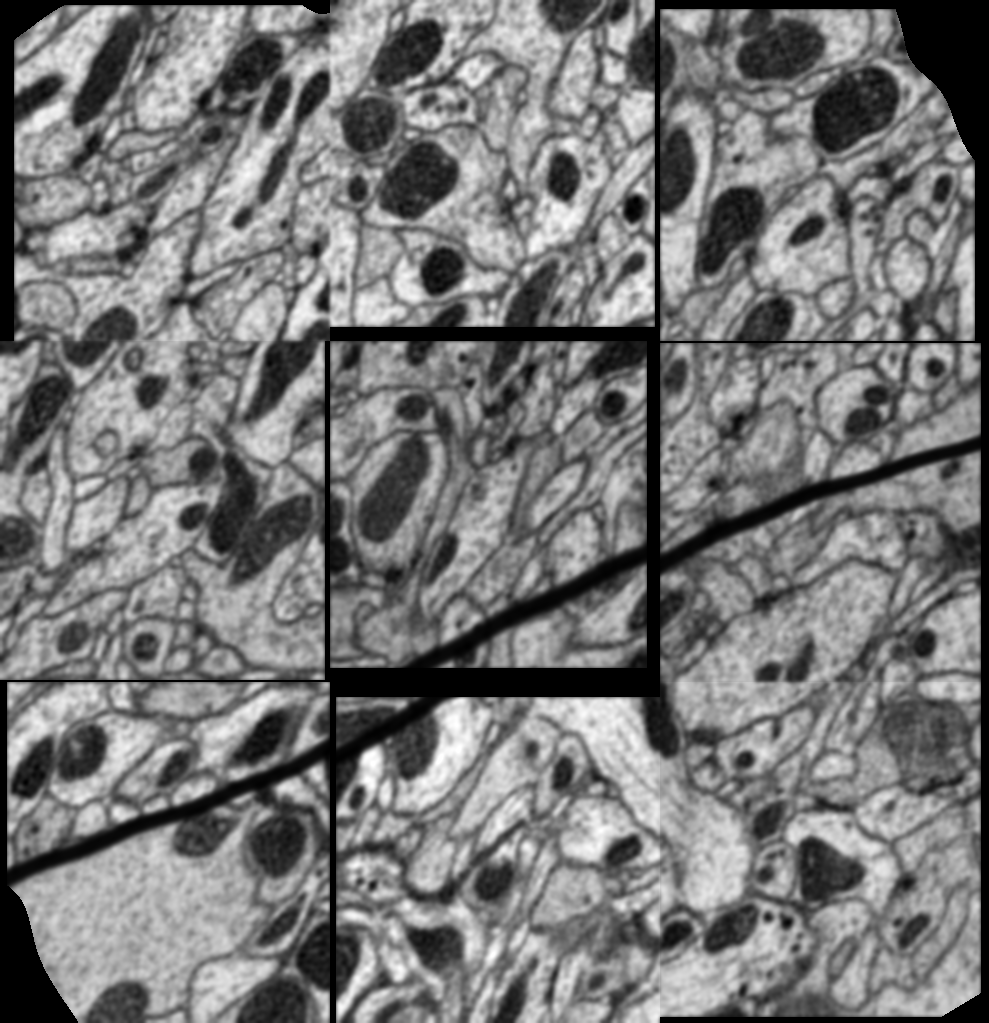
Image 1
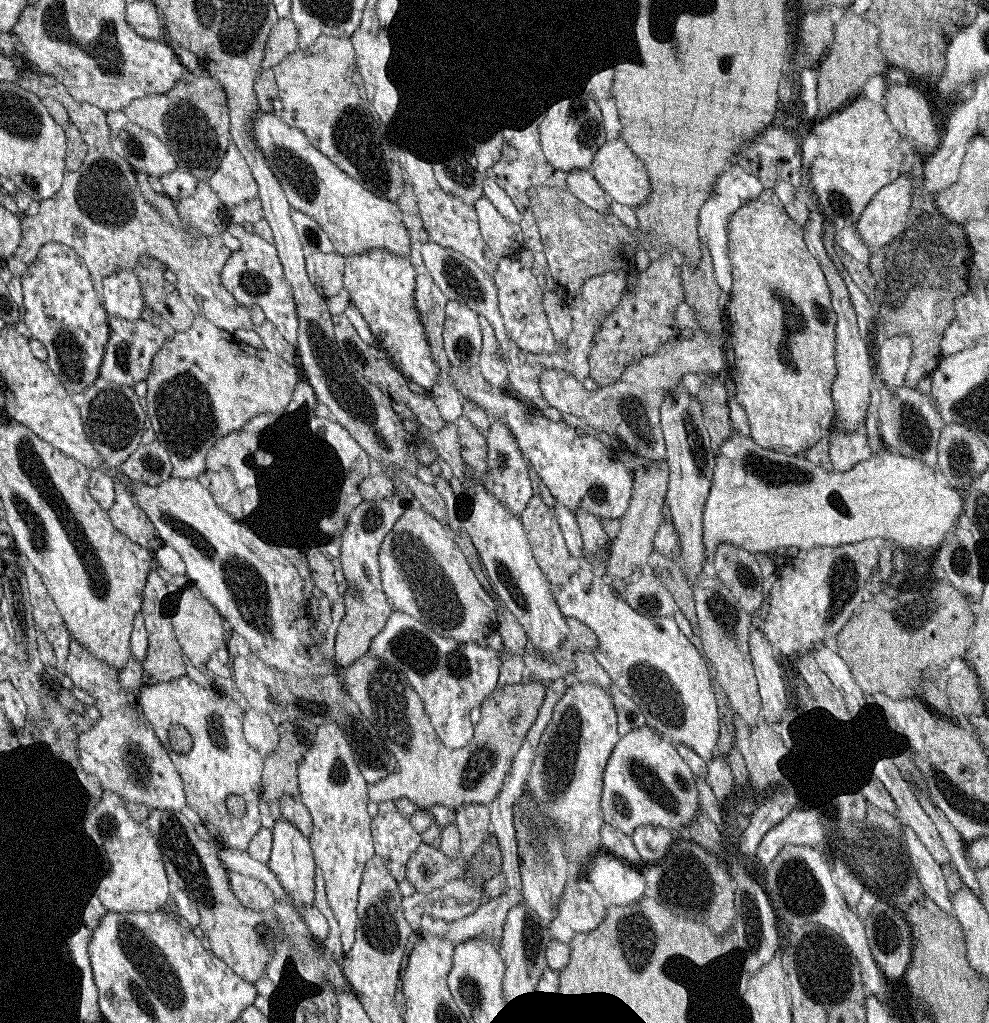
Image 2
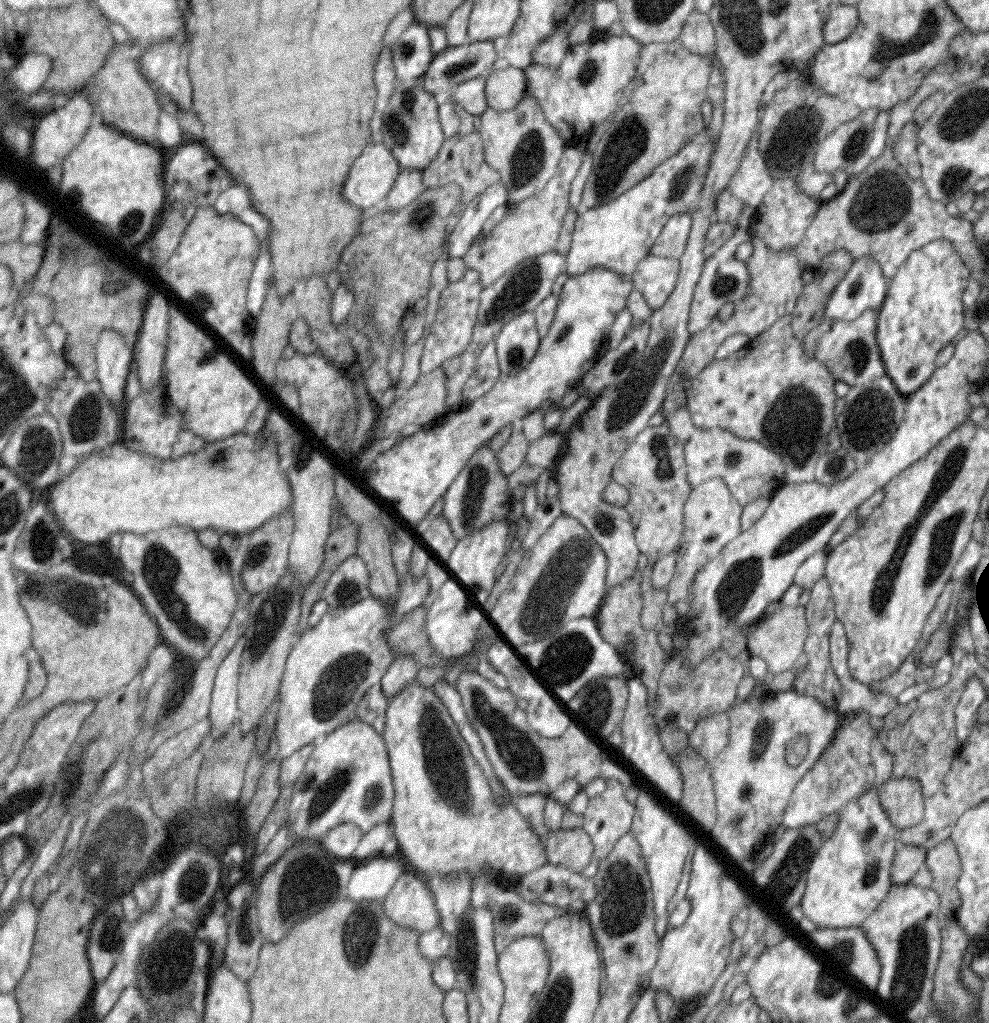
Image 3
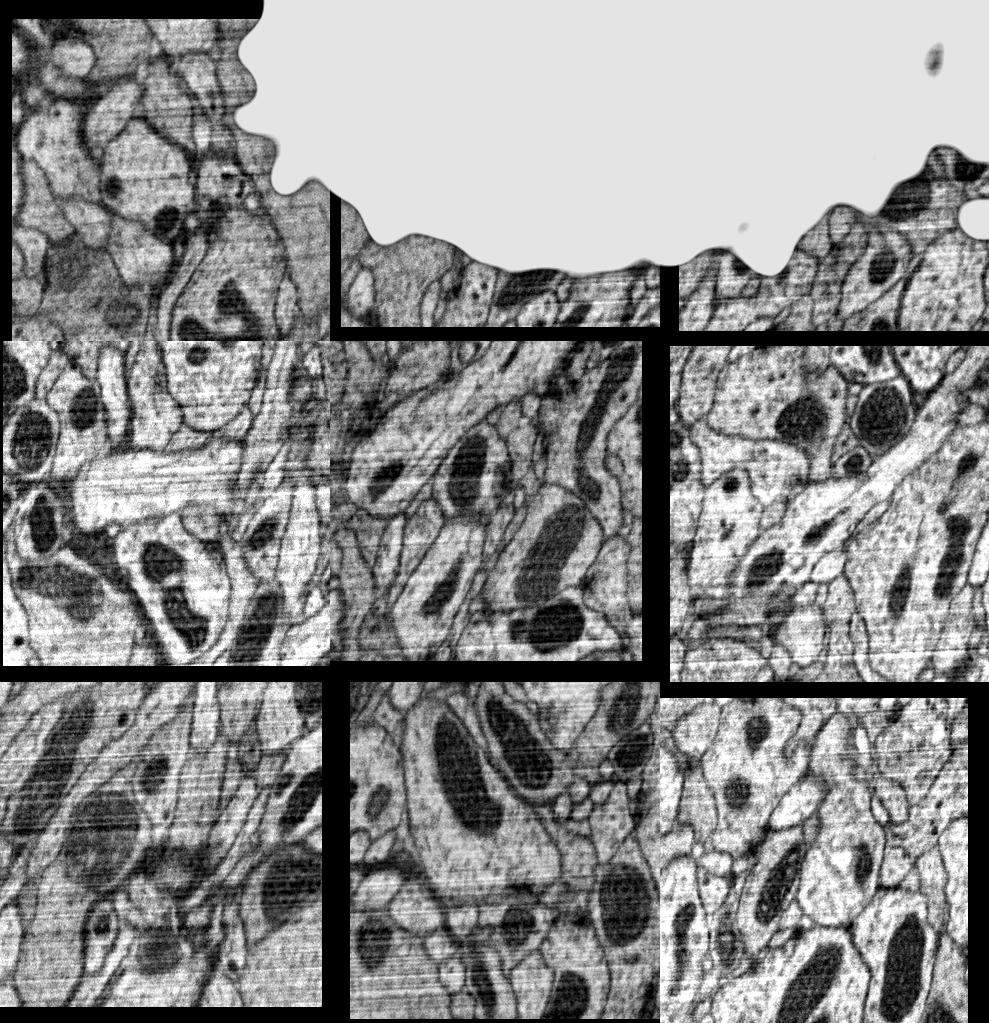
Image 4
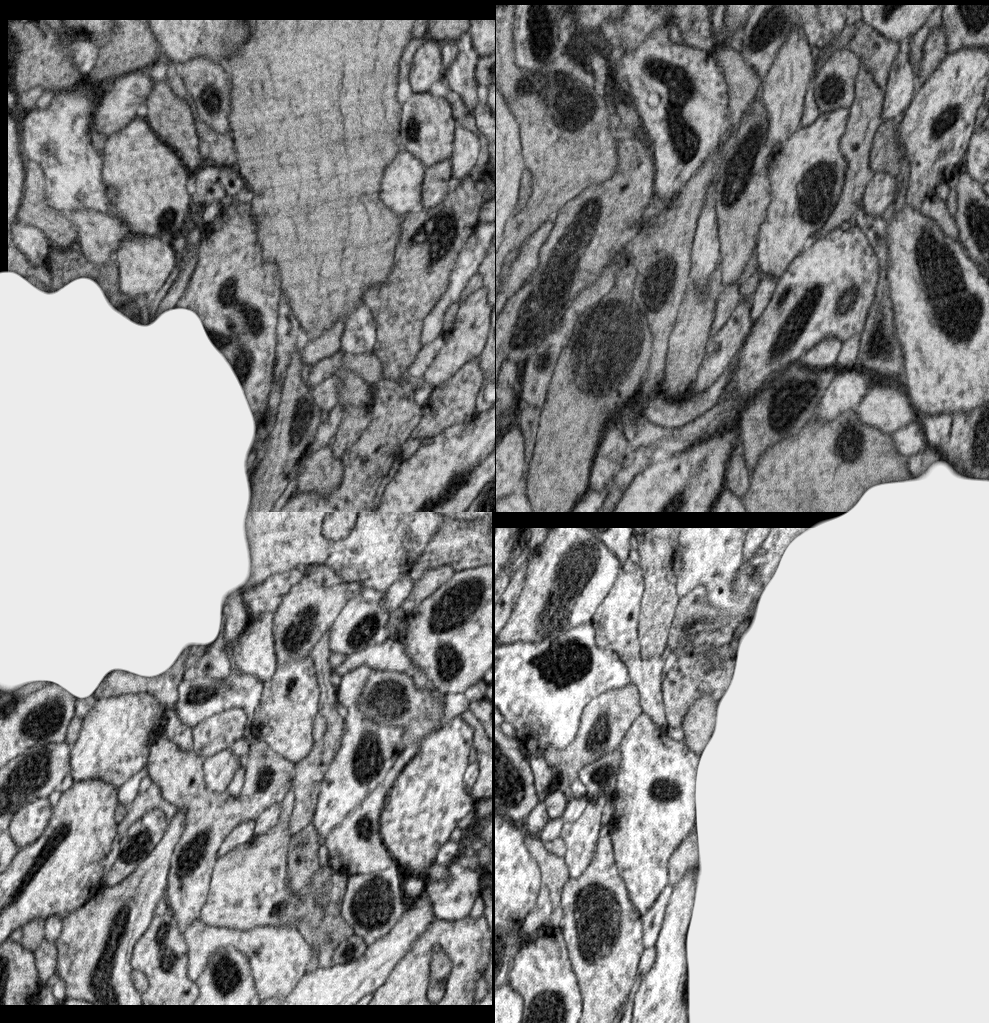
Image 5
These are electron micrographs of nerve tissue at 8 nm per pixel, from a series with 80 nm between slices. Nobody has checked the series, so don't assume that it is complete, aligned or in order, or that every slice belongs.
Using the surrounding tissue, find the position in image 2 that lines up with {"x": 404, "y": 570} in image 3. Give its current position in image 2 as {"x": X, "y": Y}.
{"x": 595, "y": 581}

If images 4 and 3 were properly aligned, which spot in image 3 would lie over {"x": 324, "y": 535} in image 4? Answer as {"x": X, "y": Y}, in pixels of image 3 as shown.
{"x": 333, "y": 540}

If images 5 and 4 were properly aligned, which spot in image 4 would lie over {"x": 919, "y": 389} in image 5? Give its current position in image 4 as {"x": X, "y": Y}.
{"x": 444, "y": 891}

